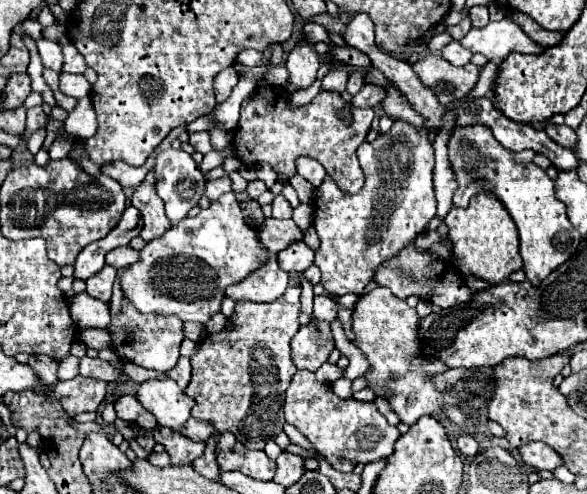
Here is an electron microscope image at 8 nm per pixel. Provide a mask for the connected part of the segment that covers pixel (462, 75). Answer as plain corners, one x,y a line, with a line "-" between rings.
426,54
412,64
412,70
418,74
424,86
428,86
436,98
440,98
442,106
466,98
466,94
478,82
478,68
474,64
456,68
440,54

